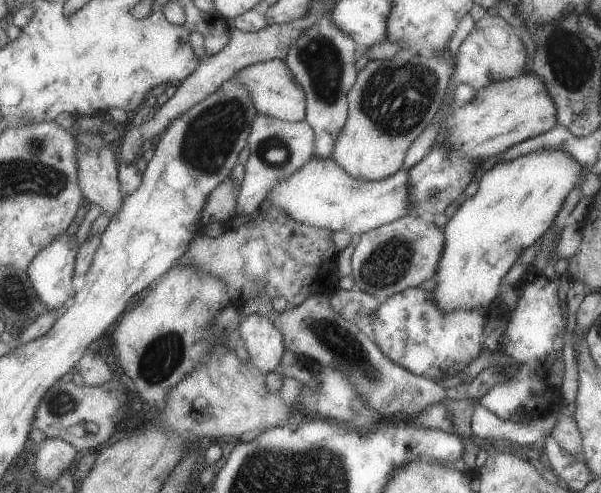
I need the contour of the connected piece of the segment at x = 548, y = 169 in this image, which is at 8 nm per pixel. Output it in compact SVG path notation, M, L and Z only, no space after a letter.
M560 148L537 149L536 151L524 154L513 160L498 162L495 167L491 167L483 177L479 185L479 190L473 197L467 200L459 207L459 210L448 220L447 225L443 228L445 244L442 255L440 256L439 268L436 269L434 278L437 281L437 287L433 290L437 306L445 312L459 310L460 308L476 309L487 308L493 304L493 301L499 296L501 281L509 273L511 267L517 262L517 259L523 254L529 246L534 245L553 225L565 203L569 193L575 188L579 179L581 179L582 167L569 153Z

